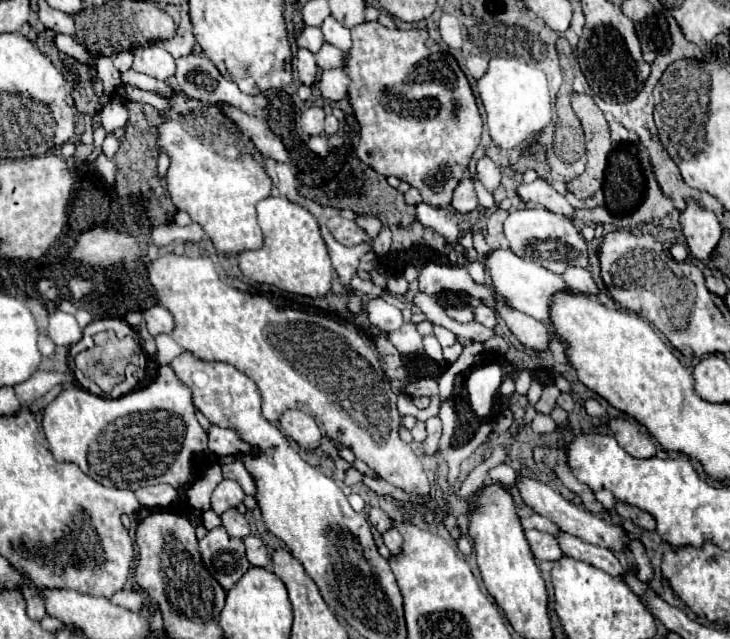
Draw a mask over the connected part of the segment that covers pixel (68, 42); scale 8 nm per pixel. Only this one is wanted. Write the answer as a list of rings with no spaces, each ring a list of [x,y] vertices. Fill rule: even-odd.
[[[56,33],[55,44],[59,51],[67,54],[74,59],[95,60],[96,56],[92,55],[86,46],[78,41],[76,38]]]

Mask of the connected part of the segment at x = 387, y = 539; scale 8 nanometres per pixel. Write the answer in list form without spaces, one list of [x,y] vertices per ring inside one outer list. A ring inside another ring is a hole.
[[[389,528],[389,530],[383,532],[383,544],[391,550],[391,554],[397,554],[401,550],[403,538],[401,538],[401,534],[395,528]]]

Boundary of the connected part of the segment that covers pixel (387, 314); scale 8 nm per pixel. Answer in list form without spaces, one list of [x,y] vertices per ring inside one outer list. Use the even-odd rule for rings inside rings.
[[[375,298],[365,306],[365,312],[369,316],[369,322],[373,326],[377,326],[379,330],[391,334],[395,330],[399,330],[403,326],[403,312],[395,306],[391,306],[389,302],[385,302],[383,298]]]

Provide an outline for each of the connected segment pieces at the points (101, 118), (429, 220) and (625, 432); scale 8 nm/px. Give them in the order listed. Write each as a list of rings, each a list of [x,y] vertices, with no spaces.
[[[113,98],[113,102],[109,106],[105,106],[101,112],[97,112],[93,116],[93,130],[103,128],[107,134],[117,132],[119,128],[123,128],[127,124],[127,108],[125,108],[125,100],[121,98]]]
[[[417,204],[417,220],[427,226],[433,228],[435,232],[439,232],[447,242],[455,244],[455,250],[465,254],[465,250],[461,248],[461,244],[457,242],[459,236],[459,226],[457,226],[457,214],[451,208],[433,208],[427,204]]]
[[[611,418],[609,430],[617,438],[619,446],[633,458],[653,458],[657,448],[651,434],[633,418]]]

